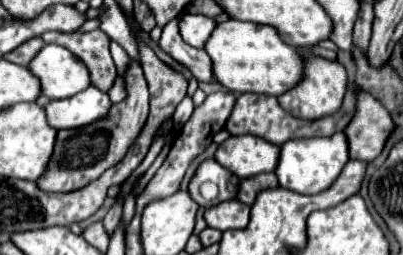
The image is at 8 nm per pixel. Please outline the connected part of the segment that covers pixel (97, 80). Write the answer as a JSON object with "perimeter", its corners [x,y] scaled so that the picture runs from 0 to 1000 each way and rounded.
{"perimeter":[[[248,114],[216,129],[114,125],[102,149],[186,208],[226,286],[226,325],[251,357],[270,357],[290,302],[290,263],[270,208],[270,145]]]}

